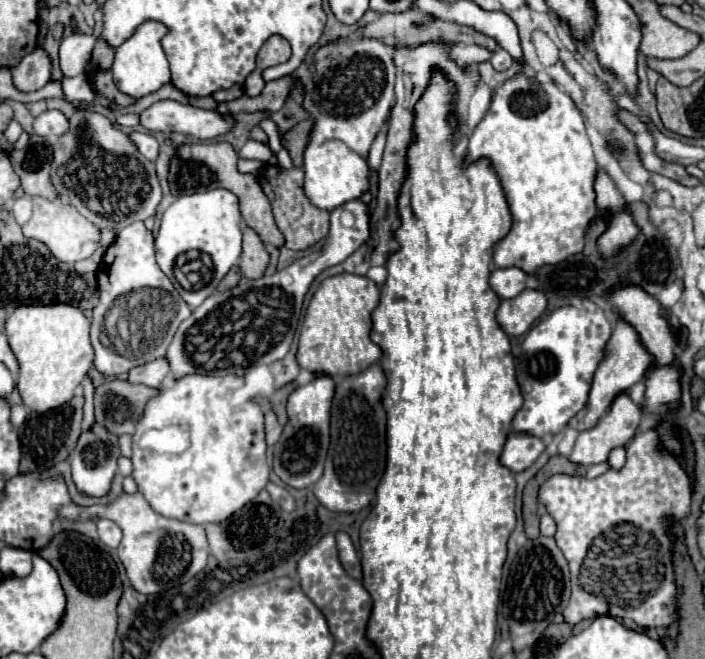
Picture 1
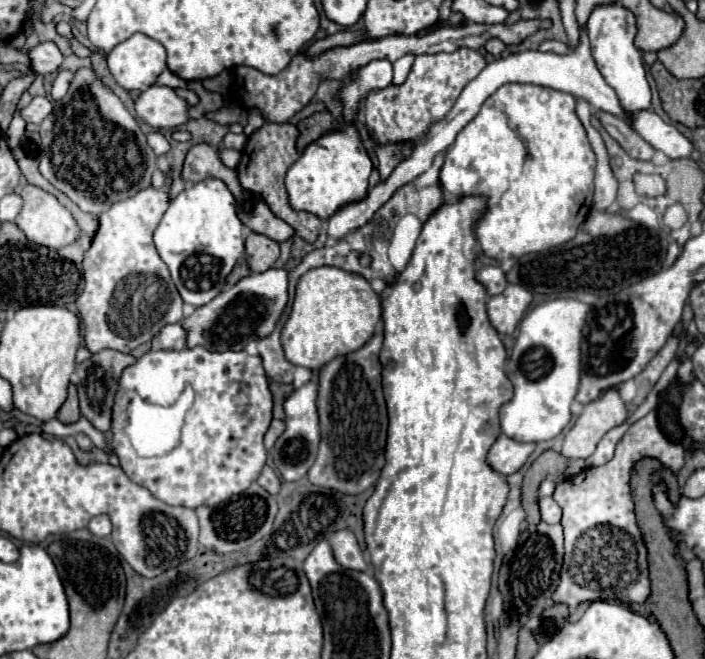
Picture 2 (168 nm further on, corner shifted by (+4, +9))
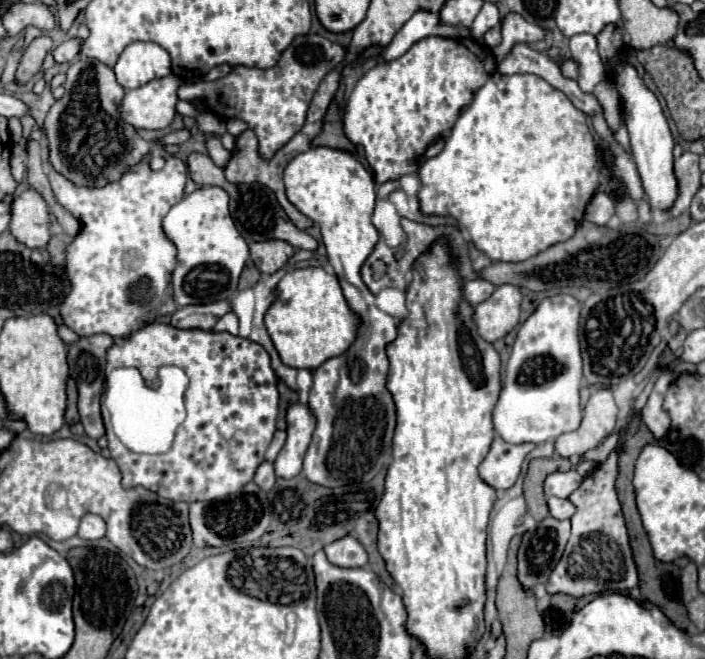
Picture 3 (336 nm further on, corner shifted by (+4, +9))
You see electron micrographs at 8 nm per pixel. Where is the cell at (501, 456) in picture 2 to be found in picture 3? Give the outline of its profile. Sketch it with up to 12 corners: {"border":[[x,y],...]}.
{"border":[[495,437],[479,465],[493,489],[509,489],[533,443],[513,445]]}

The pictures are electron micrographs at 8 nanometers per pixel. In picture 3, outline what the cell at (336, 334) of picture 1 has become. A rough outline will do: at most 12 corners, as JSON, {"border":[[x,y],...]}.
{"border":[[287,273],[265,327],[281,361],[317,369],[355,341],[335,273]]}

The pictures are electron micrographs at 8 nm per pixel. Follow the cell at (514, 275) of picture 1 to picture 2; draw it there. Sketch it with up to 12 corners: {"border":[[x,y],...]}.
{"border":[[497,265],[477,271],[477,281],[489,295],[499,295],[509,285]]}

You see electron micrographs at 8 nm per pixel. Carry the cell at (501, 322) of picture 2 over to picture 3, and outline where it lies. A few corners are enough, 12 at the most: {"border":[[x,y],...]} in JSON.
{"border":[[501,285],[473,313],[493,343],[519,323],[521,293]]}

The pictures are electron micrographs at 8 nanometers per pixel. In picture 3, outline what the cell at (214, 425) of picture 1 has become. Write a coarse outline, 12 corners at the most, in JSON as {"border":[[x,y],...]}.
{"border":[[147,323],[107,371],[189,377],[161,455],[107,431],[123,487],[215,501],[265,461],[279,409],[269,353],[231,333]]}

